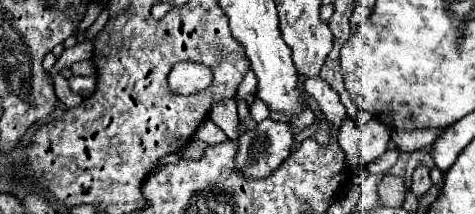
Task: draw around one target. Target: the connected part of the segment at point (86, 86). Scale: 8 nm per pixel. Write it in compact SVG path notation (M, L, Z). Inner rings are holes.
M73 75L68 82L70 89L80 97L90 97L96 91L95 77Z

